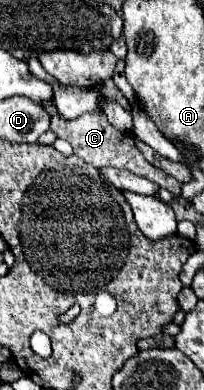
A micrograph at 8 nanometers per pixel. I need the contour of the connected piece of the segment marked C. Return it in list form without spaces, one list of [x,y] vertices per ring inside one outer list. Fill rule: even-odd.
[[[88,112],[76,120],[64,120],[60,114],[54,114],[50,116],[50,130],[58,136],[58,138],[64,138],[72,144],[74,148],[74,154],[80,156],[82,160],[86,160],[88,164],[96,166],[96,168],[106,168],[106,166],[114,166],[114,168],[124,168],[124,170],[130,170],[130,172],[136,172],[156,184],[160,184],[160,188],[166,188],[170,190],[172,194],[176,194],[180,198],[180,182],[174,180],[172,176],[164,174],[160,168],[152,166],[144,156],[142,152],[138,150],[136,142],[134,142],[134,136],[128,134],[128,132],[120,132],[118,128],[114,128],[104,114],[100,112]]]

